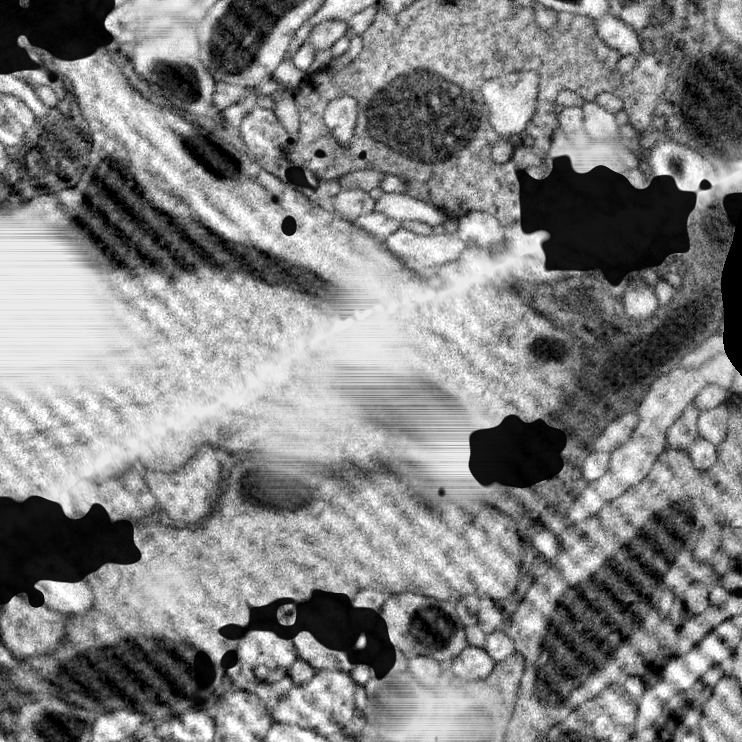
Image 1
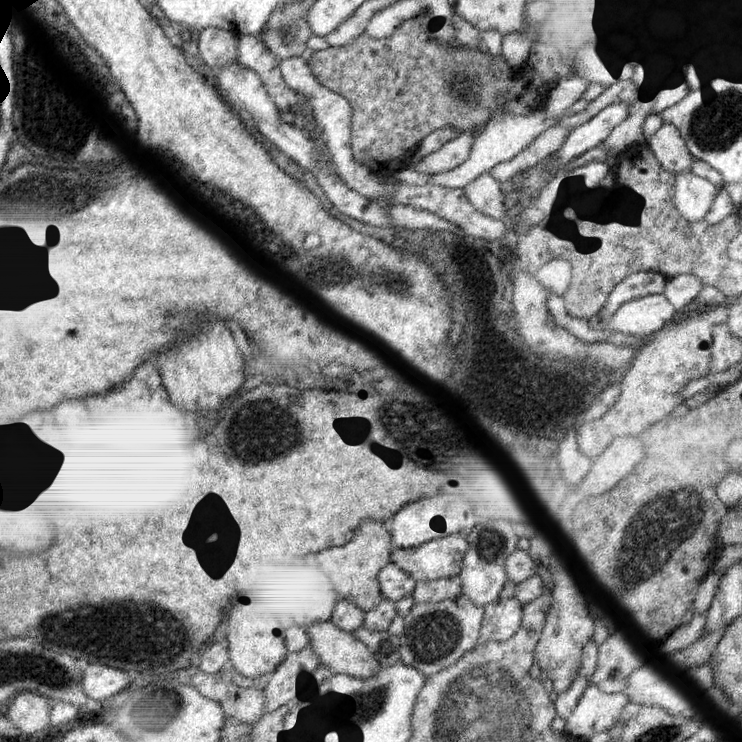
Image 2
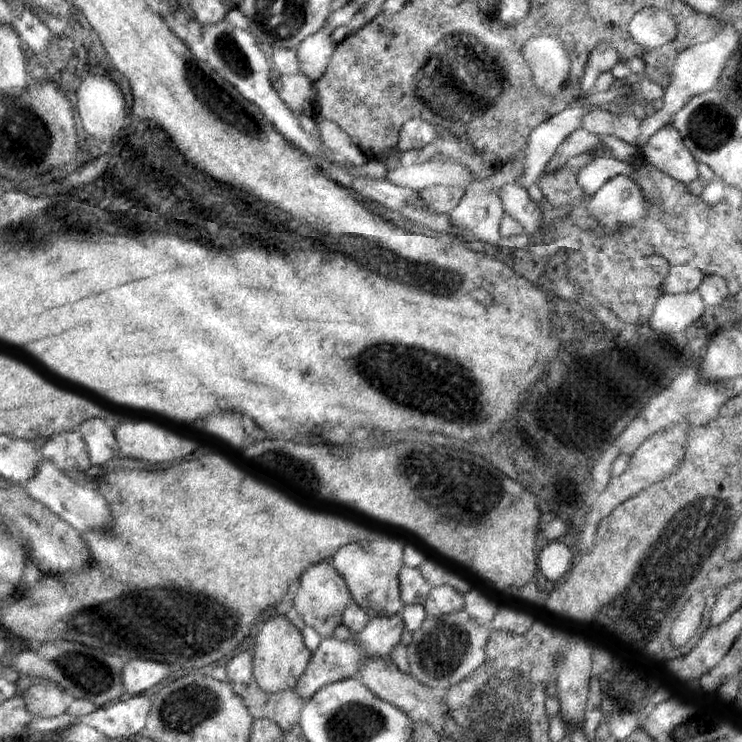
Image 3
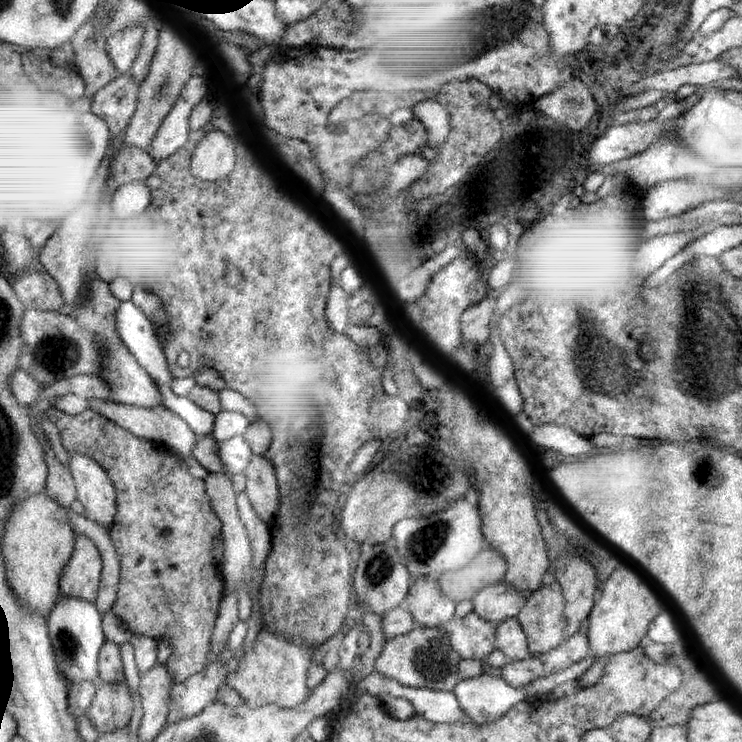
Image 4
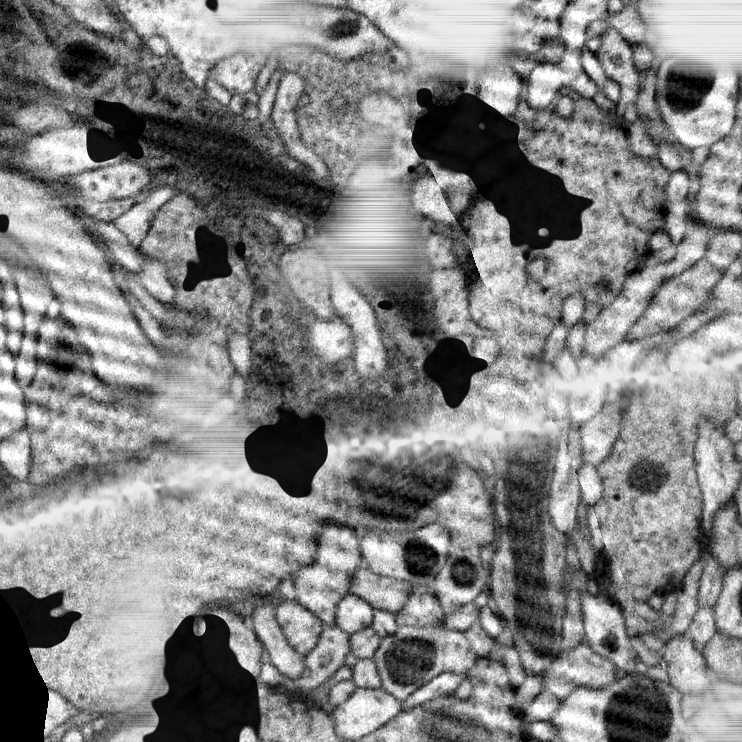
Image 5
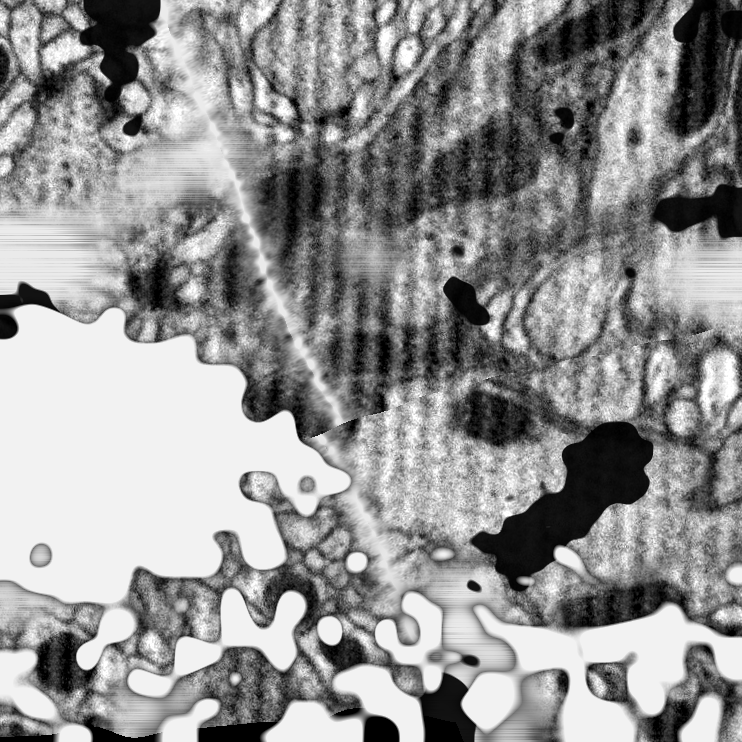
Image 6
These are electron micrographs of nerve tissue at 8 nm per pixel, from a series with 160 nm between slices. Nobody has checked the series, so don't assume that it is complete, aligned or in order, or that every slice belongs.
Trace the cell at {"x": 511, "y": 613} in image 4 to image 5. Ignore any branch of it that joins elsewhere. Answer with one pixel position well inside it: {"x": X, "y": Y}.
{"x": 354, "y": 615}

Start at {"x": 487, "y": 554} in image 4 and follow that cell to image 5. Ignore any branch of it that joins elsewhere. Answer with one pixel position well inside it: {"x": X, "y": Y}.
{"x": 388, "y": 595}

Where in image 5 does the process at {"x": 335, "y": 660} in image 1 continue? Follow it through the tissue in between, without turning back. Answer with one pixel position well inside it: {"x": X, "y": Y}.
{"x": 321, "y": 587}

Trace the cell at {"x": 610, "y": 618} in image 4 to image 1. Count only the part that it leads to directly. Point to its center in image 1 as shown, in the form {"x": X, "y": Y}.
{"x": 243, "y": 719}

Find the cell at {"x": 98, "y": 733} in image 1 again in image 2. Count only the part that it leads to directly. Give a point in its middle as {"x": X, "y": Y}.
{"x": 101, "y": 682}

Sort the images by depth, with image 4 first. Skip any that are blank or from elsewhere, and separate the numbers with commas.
4, 5, 6, 2, 3, 1

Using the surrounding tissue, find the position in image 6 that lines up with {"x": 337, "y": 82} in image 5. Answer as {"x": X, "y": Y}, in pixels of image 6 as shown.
{"x": 345, "y": 20}

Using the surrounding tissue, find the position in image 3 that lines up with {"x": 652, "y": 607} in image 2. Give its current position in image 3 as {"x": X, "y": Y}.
{"x": 676, "y": 615}

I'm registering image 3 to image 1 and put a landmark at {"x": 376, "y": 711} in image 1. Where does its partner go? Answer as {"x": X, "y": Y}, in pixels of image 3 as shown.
{"x": 424, "y": 662}

